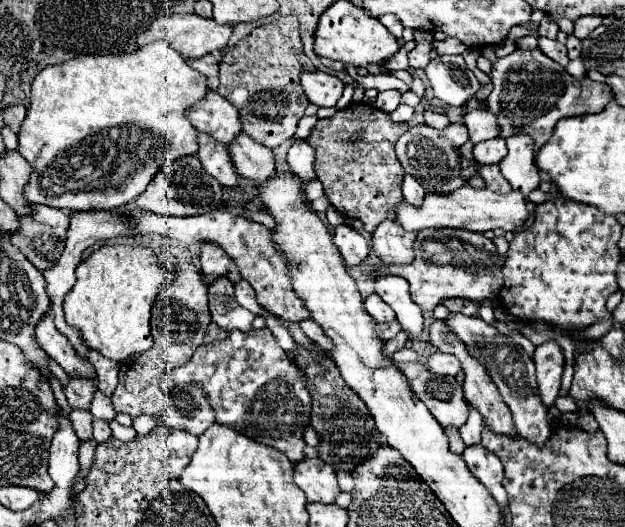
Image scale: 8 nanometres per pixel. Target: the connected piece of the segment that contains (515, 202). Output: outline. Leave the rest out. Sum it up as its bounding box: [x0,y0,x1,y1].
[396,185,530,233]

